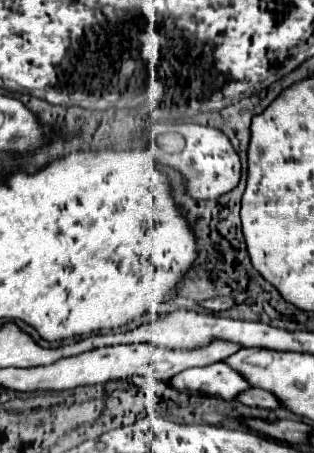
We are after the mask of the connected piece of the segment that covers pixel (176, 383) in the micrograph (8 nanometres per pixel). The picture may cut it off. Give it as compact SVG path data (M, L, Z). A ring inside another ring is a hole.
M224 362L184 370L176 374L176 378L168 380L168 386L180 392L208 394L208 396L218 396L224 400L234 400L236 394L250 388L250 384Z

